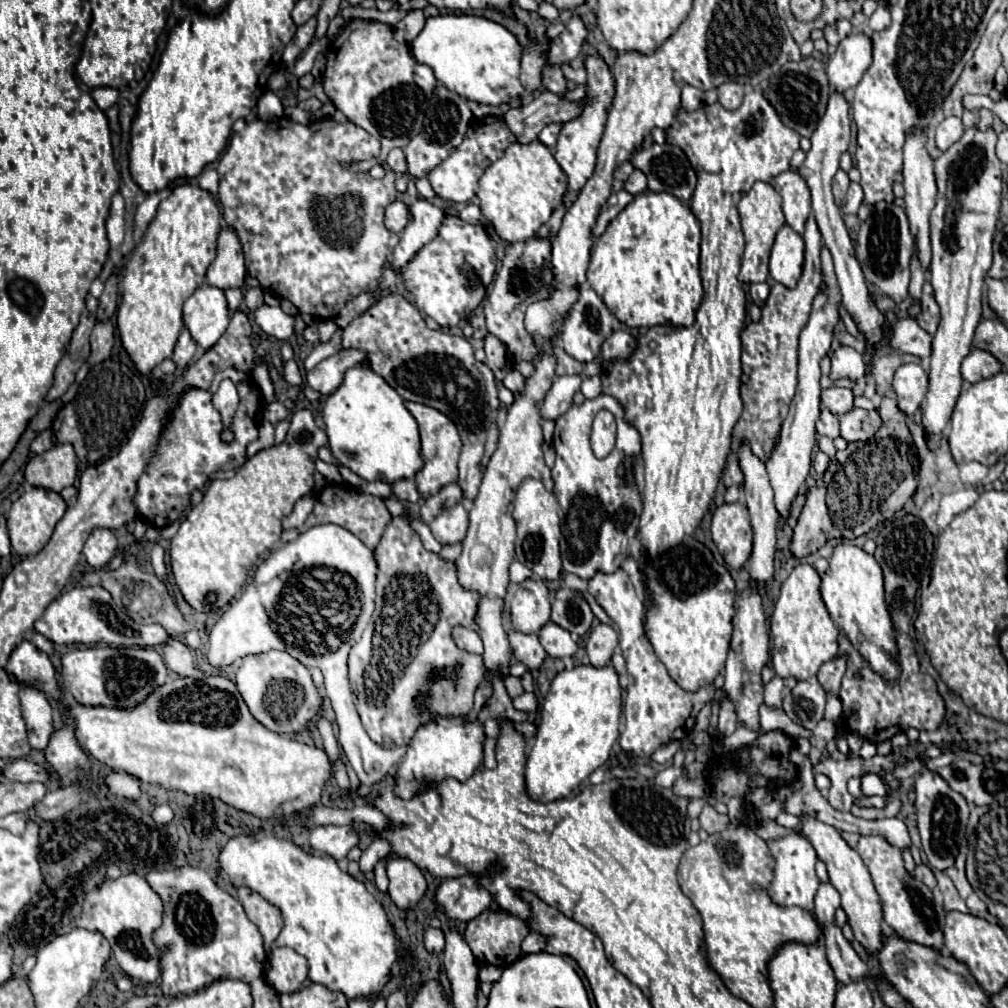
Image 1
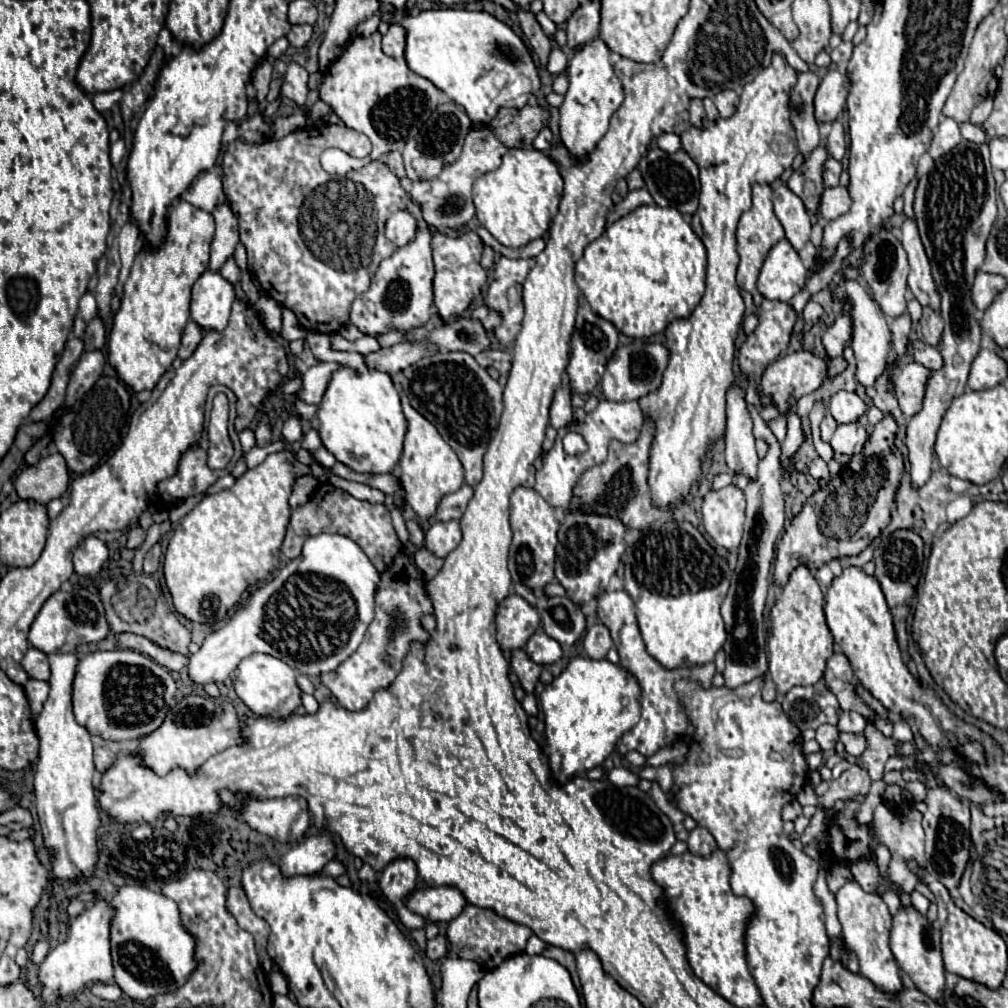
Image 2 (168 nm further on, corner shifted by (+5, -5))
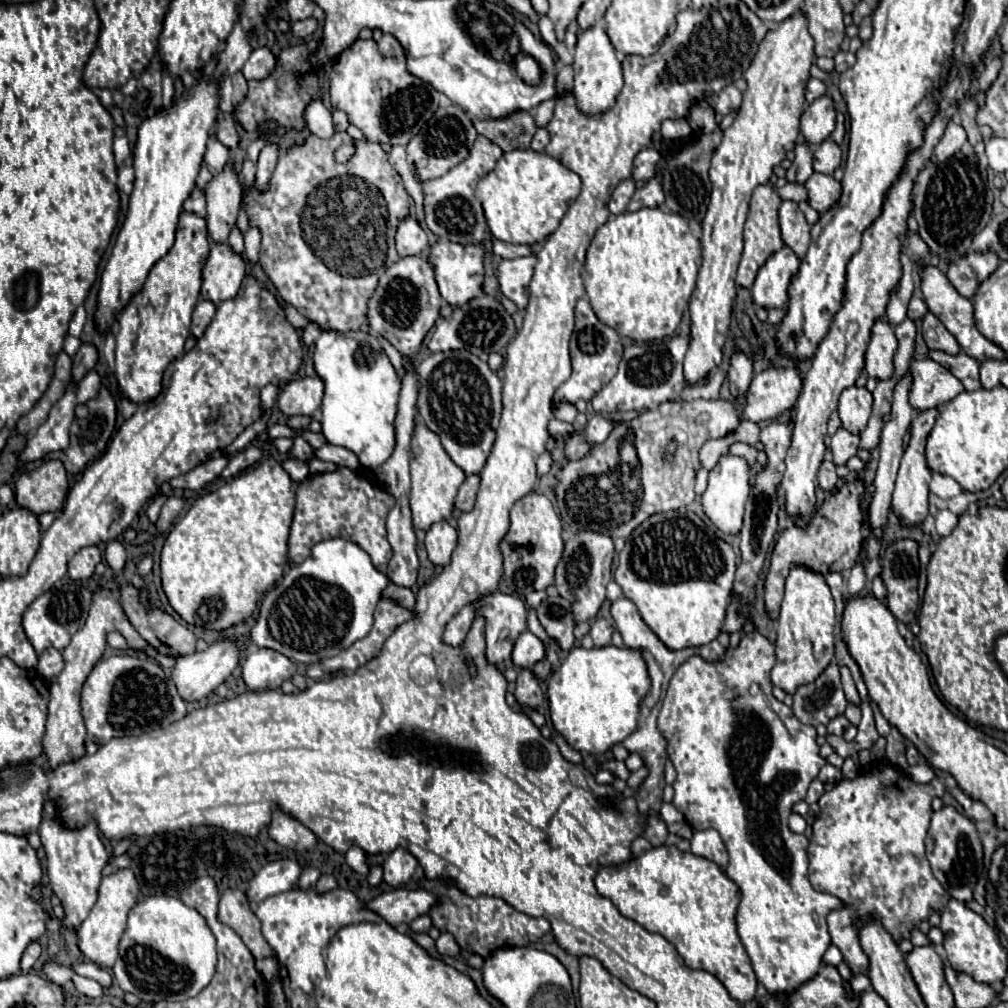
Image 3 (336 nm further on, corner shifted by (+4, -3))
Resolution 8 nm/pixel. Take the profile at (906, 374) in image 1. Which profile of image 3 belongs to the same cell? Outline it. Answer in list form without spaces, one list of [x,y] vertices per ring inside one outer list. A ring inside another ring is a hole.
[[[929,358],[913,360],[909,366],[909,376],[909,404],[915,410],[939,408],[963,392],[961,382],[947,368]]]

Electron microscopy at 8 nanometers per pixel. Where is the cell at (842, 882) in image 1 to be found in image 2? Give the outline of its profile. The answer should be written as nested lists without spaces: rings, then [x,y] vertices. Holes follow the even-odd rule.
[[[848,880],[836,892],[836,904],[838,904],[838,920],[842,924],[842,938],[858,956],[860,974],[866,976],[882,992],[888,994],[900,992],[904,988],[900,968],[888,944],[890,926],[892,926],[892,916],[888,912],[888,906],[882,902],[880,896],[864,892],[856,880]]]

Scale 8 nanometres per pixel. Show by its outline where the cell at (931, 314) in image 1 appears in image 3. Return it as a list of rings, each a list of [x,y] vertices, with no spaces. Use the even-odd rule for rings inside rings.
[[[927,312],[923,318],[923,340],[933,350],[943,350],[949,354],[957,354],[961,350],[955,336],[931,312]]]

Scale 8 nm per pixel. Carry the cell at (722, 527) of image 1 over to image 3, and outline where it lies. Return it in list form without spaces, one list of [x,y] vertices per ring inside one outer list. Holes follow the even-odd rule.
[[[727,454],[709,472],[709,486],[701,498],[703,512],[723,534],[739,534],[747,496],[749,496],[749,466],[743,458]]]

